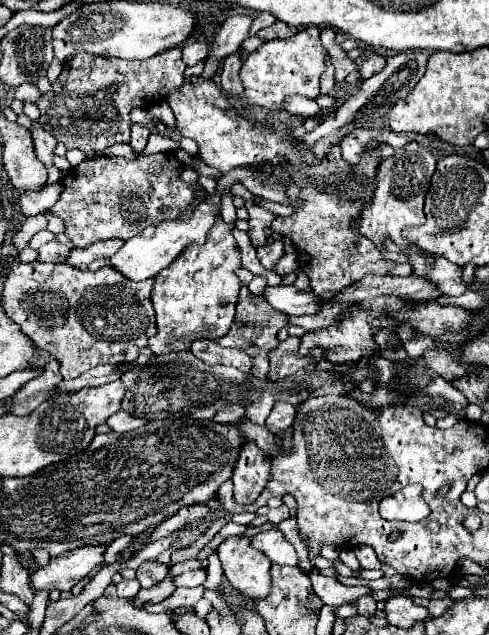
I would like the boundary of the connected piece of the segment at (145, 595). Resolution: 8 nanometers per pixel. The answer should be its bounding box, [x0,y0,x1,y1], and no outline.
[133,575,175,607]

